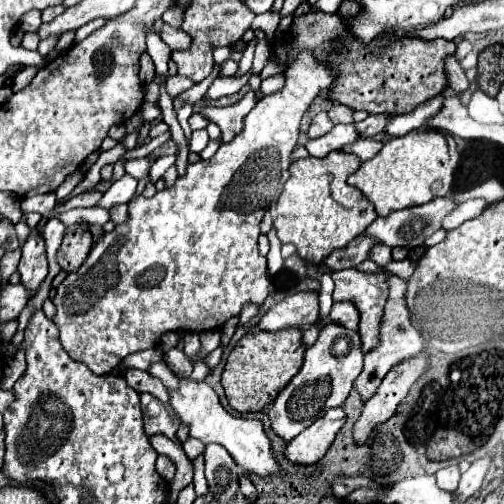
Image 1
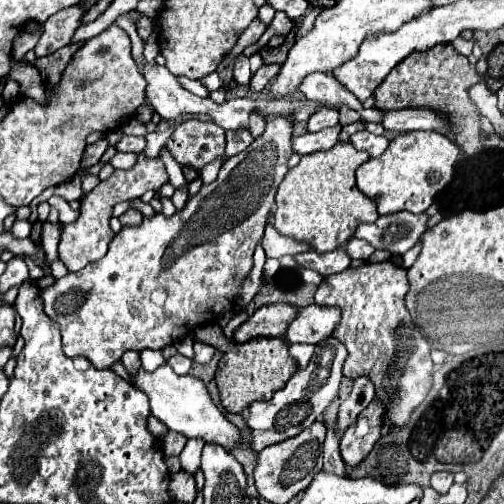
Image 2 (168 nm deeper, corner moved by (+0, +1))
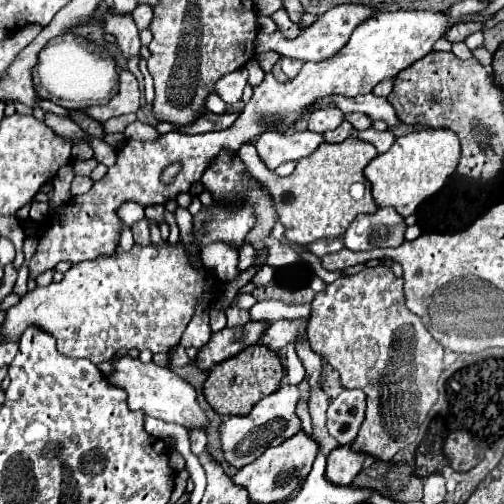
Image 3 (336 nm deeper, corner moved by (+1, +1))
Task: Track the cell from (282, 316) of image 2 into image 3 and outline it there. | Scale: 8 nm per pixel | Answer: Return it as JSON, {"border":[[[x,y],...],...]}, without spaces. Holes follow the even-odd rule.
{"border":[[[251,321],[247,325],[225,327],[223,331],[213,333],[211,339],[207,341],[207,345],[203,345],[199,349],[193,365],[197,365],[203,371],[209,371],[213,365],[241,353],[249,345],[255,345],[267,327],[269,327],[267,323]]]}

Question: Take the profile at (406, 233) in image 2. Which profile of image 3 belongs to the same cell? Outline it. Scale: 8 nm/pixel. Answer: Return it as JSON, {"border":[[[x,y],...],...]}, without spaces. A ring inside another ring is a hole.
{"border":[[[391,207],[373,215],[359,215],[343,235],[343,245],[351,251],[369,251],[377,247],[399,247],[403,243],[405,221]]]}

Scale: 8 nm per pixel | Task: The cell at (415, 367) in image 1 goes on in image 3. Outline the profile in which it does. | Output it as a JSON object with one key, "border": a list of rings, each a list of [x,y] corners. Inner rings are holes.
{"border":[[[341,445],[329,453],[325,475],[331,483],[349,485],[355,479],[355,475],[361,471],[363,459],[365,459],[363,453],[353,451],[349,445]]]}

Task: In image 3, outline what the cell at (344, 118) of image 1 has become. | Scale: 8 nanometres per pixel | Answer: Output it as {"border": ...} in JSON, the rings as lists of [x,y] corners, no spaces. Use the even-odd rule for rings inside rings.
{"border":[[[347,113],[345,119],[357,129],[357,131],[363,131],[363,129],[369,129],[373,125],[373,121],[367,117],[367,115],[361,115],[361,113]]]}

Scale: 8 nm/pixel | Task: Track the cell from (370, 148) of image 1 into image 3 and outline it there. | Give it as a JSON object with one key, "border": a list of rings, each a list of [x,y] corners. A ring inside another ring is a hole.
{"border":[[[371,127],[371,129],[365,129],[365,131],[359,131],[357,137],[363,139],[363,141],[373,143],[379,153],[389,151],[389,147],[391,147],[393,141],[395,141],[395,135],[393,135],[391,129],[387,129],[387,131],[377,131],[377,129],[373,129],[373,127]]]}

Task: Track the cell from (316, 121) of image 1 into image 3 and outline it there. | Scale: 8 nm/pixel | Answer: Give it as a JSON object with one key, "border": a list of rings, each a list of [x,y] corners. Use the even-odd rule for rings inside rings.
{"border":[[[331,103],[331,105],[321,107],[321,109],[311,113],[311,117],[309,117],[309,131],[313,131],[313,133],[331,131],[331,129],[339,127],[343,119],[345,119],[345,115],[339,111],[339,107],[335,107]]]}

